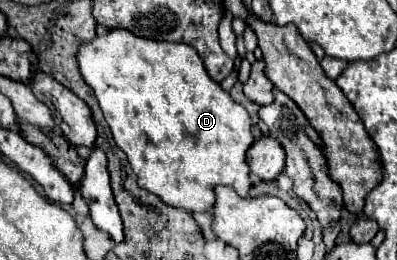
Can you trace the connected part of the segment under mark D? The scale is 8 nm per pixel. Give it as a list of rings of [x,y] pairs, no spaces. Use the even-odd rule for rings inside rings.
[[[114,29],[106,35],[96,35],[90,43],[82,43],[78,49],[78,65],[84,81],[94,89],[114,141],[126,153],[142,189],[158,195],[168,205],[192,213],[206,211],[214,205],[216,185],[228,185],[236,189],[240,197],[248,195],[250,177],[246,149],[254,141],[250,133],[250,115],[242,105],[232,101],[230,93],[208,77],[194,47],[186,43],[158,43],[136,37],[126,29]]]

